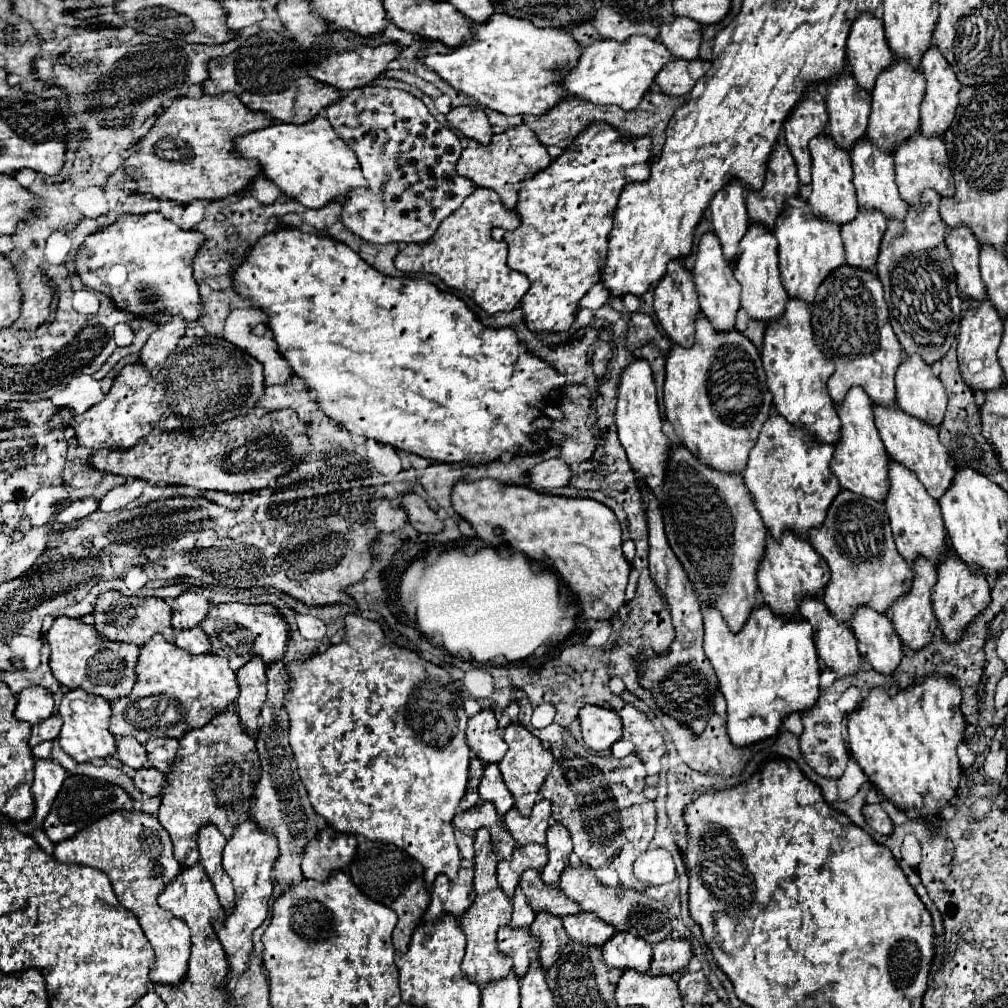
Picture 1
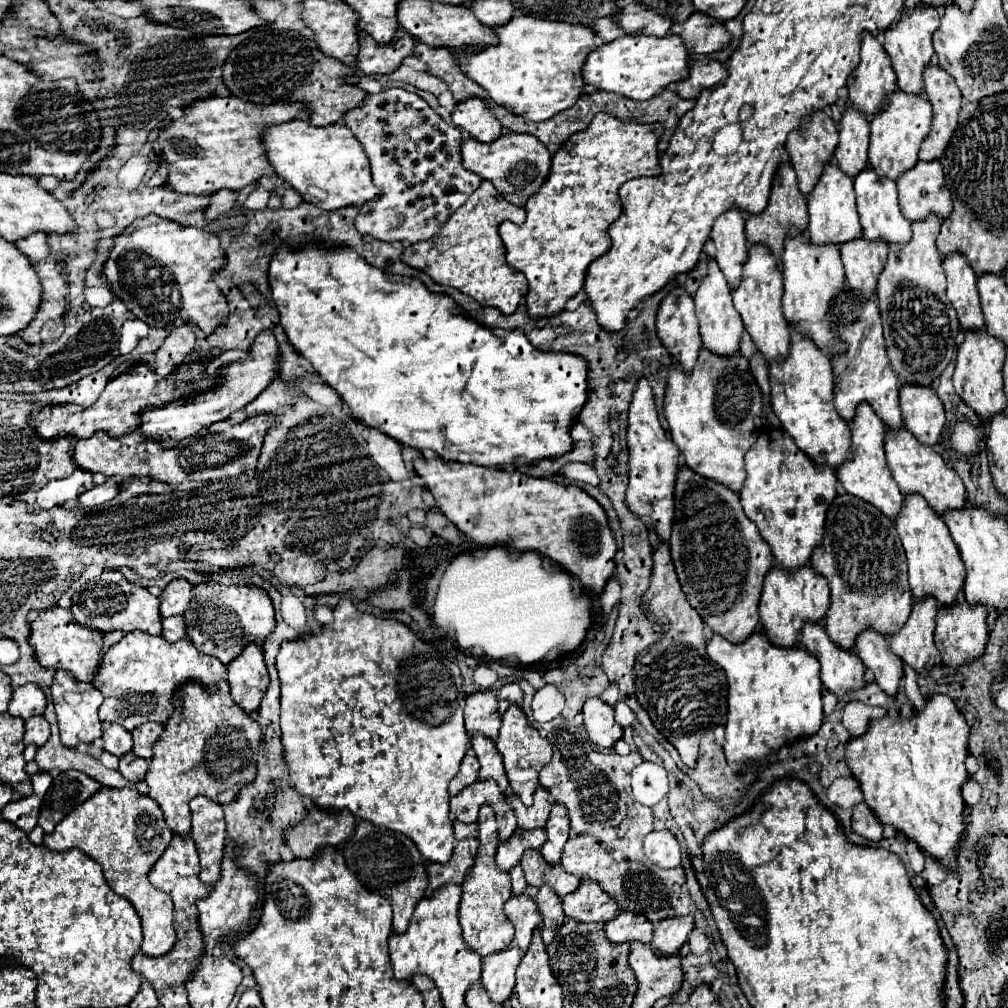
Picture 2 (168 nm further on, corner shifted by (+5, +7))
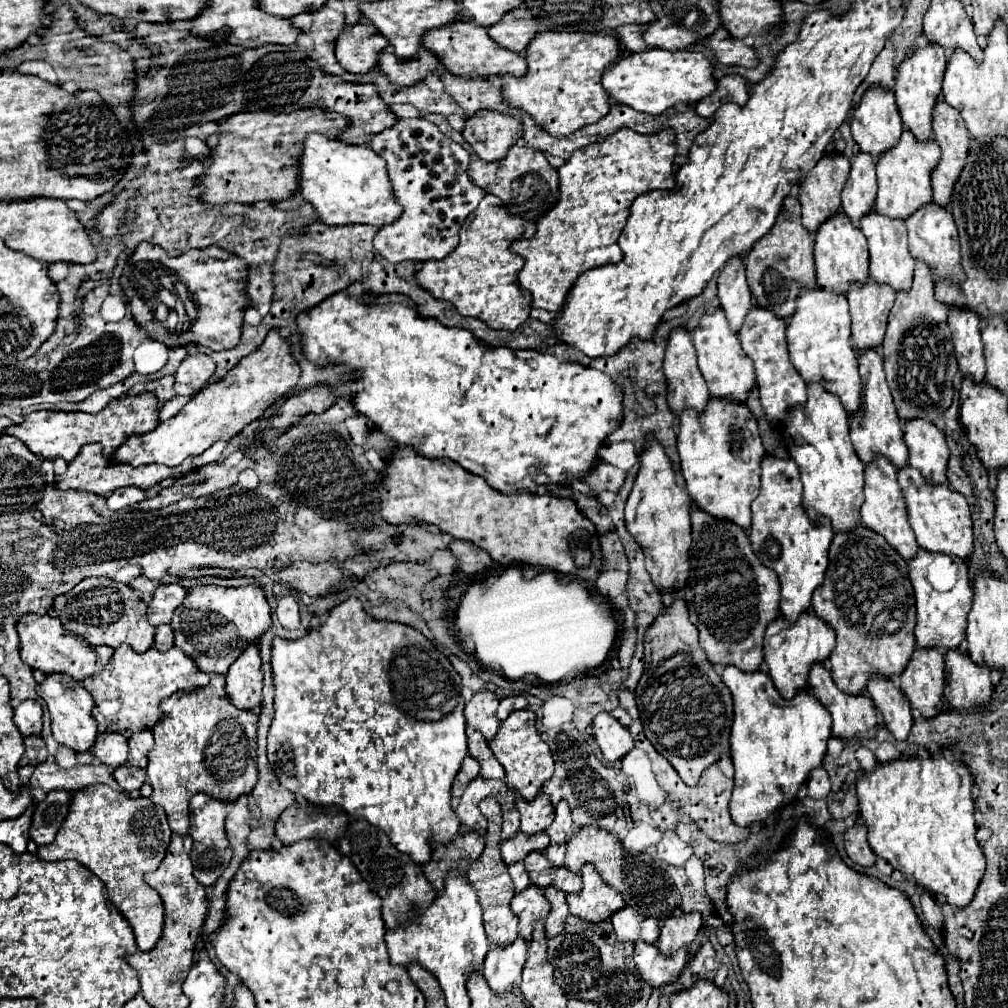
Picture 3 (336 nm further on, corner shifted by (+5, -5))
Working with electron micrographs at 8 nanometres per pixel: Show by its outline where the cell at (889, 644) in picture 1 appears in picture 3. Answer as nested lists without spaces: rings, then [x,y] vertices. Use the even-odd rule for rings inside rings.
[[[878,675],[868,681],[868,695],[874,701],[874,707],[882,713],[886,727],[898,741],[906,741],[910,735],[910,727],[914,723],[912,709],[898,689],[898,685],[890,679],[882,679]]]

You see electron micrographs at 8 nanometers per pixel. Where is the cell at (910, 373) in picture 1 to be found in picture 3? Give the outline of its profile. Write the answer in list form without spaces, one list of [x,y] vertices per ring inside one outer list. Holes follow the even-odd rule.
[[[914,419],[906,421],[904,441],[910,449],[910,467],[918,469],[928,483],[946,483],[950,451],[944,433],[924,419]]]

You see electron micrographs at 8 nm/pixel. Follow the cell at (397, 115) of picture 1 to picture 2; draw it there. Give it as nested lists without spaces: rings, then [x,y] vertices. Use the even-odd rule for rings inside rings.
[[[392,87],[376,95],[366,95],[362,107],[346,111],[344,123],[354,131],[354,137],[366,151],[374,185],[384,191],[378,199],[360,205],[354,227],[362,235],[408,243],[430,239],[482,181],[460,163],[460,129],[444,123],[412,91]]]

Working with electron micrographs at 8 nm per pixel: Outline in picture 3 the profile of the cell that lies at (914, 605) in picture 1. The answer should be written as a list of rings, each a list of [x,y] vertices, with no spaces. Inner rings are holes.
[[[916,649],[906,671],[900,675],[900,689],[924,719],[944,709],[944,657],[936,649]]]

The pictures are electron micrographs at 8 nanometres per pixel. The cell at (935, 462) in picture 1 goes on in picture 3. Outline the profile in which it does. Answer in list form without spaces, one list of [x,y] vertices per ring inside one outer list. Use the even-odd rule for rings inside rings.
[[[904,467],[898,471],[898,483],[902,487],[910,525],[916,533],[916,541],[922,549],[930,553],[946,553],[960,559],[968,559],[972,555],[974,533],[970,507],[962,495],[952,491],[948,485],[930,485],[914,467]]]

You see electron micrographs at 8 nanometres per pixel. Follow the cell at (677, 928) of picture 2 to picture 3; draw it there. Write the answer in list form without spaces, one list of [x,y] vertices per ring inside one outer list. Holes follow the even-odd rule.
[[[688,913],[682,917],[668,917],[660,929],[660,939],[656,947],[664,955],[676,953],[680,947],[688,947],[702,931],[702,913]]]

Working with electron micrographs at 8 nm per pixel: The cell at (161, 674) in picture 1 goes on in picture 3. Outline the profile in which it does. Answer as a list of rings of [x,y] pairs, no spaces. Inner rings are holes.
[[[120,645],[114,649],[108,665],[82,681],[82,685],[94,697],[92,717],[98,723],[98,733],[122,733],[130,737],[138,731],[152,729],[154,723],[160,719],[160,701],[170,697],[180,689],[190,687],[206,687],[210,677],[202,673],[194,661],[182,653],[178,647],[172,647],[166,653],[148,649],[146,653],[136,653],[132,647]]]

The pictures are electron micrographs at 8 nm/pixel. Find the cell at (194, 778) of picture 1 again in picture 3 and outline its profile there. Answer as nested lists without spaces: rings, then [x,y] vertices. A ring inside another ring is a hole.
[[[210,675],[210,683],[196,691],[178,691],[160,703],[162,715],[152,729],[154,747],[148,753],[148,779],[152,783],[152,801],[166,809],[170,829],[174,833],[188,833],[188,803],[196,793],[208,793],[222,801],[236,801],[240,795],[250,793],[256,785],[256,729],[258,715],[254,711],[238,709],[230,703],[224,687],[224,675]]]

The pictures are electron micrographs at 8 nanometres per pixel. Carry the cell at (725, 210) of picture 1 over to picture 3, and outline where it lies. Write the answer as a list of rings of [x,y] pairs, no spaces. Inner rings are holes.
[[[740,257],[732,259],[730,265],[726,265],[720,271],[718,299],[720,299],[720,307],[726,313],[730,329],[738,333],[746,319],[746,311],[750,311],[750,303],[752,303],[752,293],[746,283],[746,271]]]

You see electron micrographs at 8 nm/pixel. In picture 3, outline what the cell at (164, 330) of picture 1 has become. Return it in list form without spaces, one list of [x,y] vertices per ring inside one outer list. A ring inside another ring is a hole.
[[[206,353],[188,355],[176,371],[176,393],[192,397],[202,391],[216,371],[216,363]]]

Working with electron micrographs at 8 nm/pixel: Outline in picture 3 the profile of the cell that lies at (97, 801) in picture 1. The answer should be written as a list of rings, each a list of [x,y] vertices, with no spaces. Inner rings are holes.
[[[52,791],[40,803],[34,805],[36,811],[32,815],[32,827],[28,831],[28,837],[36,845],[48,845],[54,841],[58,827],[68,815],[72,799],[70,795],[70,791]]]

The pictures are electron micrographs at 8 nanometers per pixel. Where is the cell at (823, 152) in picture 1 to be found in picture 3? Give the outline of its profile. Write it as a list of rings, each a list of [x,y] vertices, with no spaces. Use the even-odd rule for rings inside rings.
[[[844,213],[834,215],[826,223],[820,225],[816,233],[816,247],[814,247],[814,259],[816,259],[816,281],[820,287],[826,287],[828,291],[836,291],[838,295],[846,295],[852,283],[864,285],[870,279],[868,271],[868,243],[860,229],[856,229],[850,219]]]

